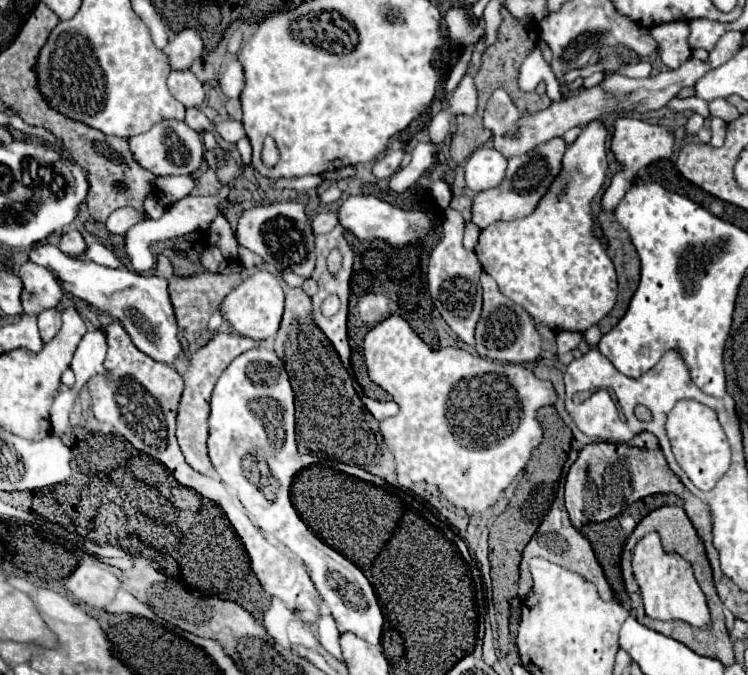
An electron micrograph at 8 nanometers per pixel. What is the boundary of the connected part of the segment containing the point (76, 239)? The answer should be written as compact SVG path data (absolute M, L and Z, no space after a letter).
M75 229L71 231L65 231L57 243L57 247L65 253L65 255L71 255L71 257L77 257L77 259L83 259L85 257L85 249L87 249L87 243L83 239L83 235Z

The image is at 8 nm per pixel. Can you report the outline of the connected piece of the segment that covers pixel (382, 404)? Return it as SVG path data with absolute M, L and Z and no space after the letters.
M367 399L367 401L363 401L363 405L367 407L367 411L377 421L383 421L383 419L391 417L391 415L395 415L399 411L395 401L373 401L373 399Z

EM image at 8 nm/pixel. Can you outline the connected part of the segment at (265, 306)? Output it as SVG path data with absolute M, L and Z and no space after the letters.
M257 271L225 297L221 309L225 313L225 319L239 335L251 337L255 341L271 341L275 339L275 333L281 323L283 303L285 303L285 293L281 289L279 279L269 271Z

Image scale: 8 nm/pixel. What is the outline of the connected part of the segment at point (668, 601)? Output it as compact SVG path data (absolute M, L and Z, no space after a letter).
M647 533L633 551L633 573L641 587L645 615L659 621L687 621L699 629L709 629L711 613L707 597L701 591L693 567L679 553L669 553L663 549L657 533Z

